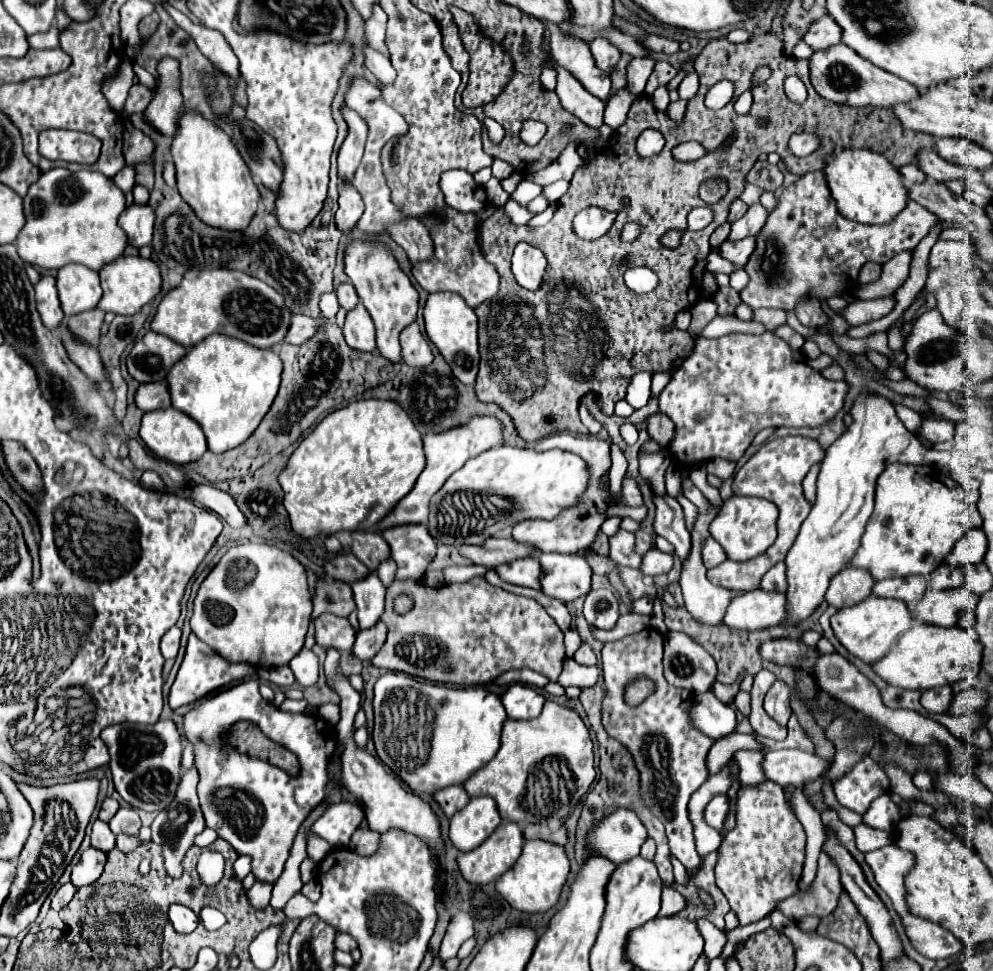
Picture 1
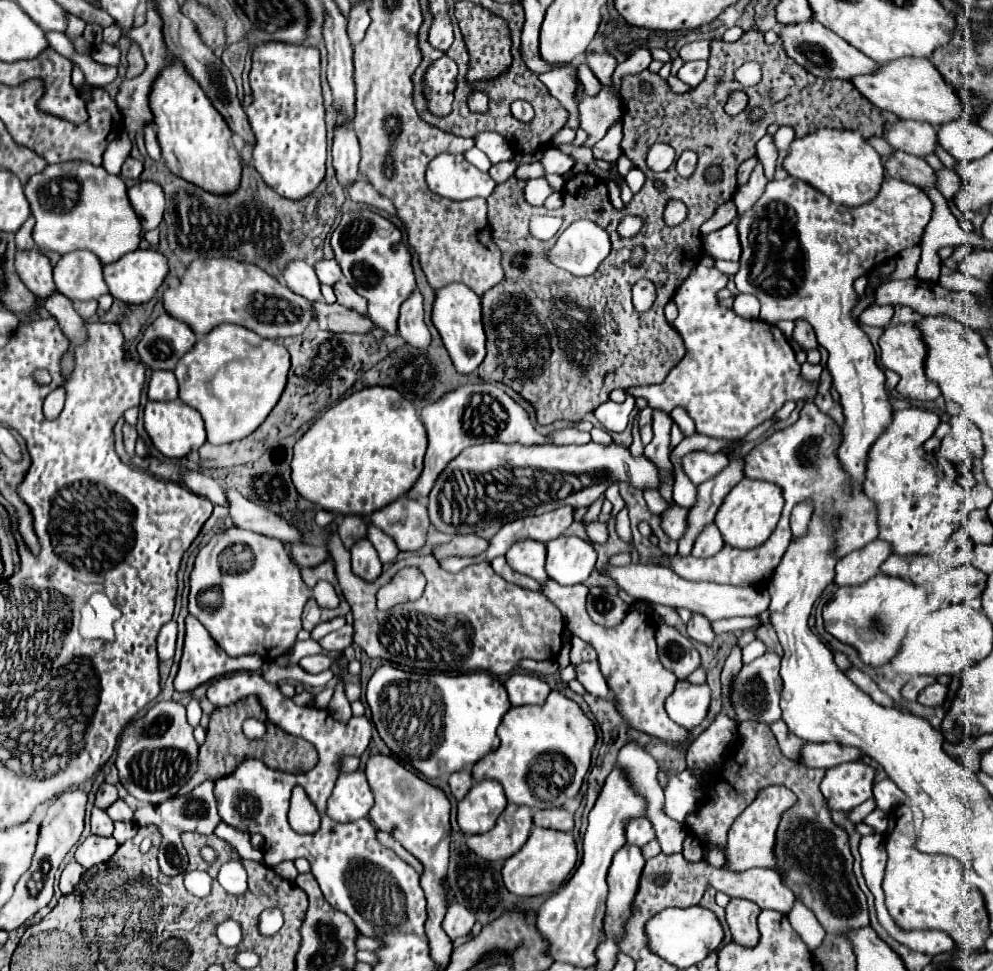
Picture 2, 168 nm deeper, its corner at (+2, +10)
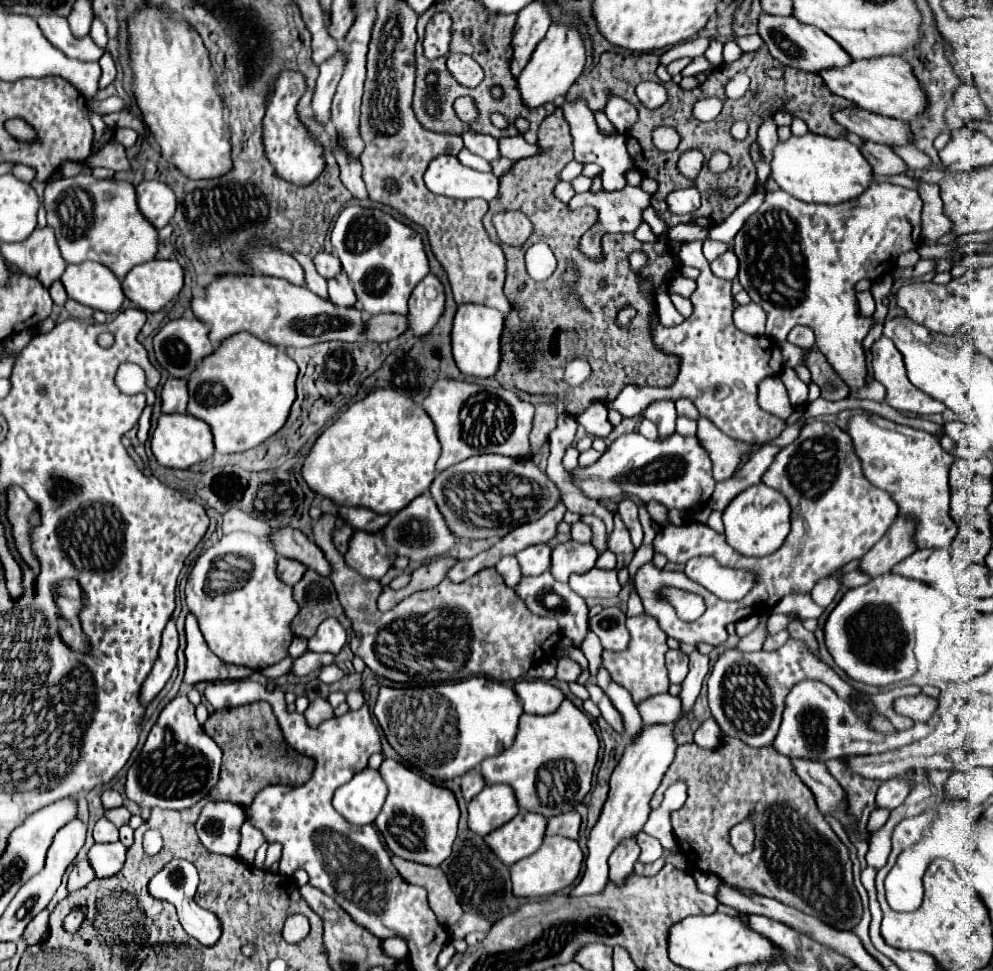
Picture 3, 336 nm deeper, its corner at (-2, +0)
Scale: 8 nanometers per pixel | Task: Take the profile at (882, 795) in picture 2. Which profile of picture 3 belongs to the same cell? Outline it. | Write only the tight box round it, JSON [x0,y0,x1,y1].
[877,778,913,810]

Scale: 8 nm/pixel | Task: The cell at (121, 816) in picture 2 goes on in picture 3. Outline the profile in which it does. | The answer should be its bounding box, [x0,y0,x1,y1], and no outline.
[105,806,131,828]

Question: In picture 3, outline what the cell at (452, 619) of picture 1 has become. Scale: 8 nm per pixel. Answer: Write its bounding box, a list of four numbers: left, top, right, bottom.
[313,514,561,682]

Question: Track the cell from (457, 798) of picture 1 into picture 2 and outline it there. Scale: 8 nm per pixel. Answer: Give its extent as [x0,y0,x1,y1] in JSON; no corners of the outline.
[449,770,473,800]

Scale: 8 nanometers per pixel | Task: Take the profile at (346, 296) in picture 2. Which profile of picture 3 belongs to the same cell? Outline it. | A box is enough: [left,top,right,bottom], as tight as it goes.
[327,272,357,306]

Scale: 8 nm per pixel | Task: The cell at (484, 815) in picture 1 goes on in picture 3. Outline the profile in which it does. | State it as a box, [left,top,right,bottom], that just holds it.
[467,784,519,836]

